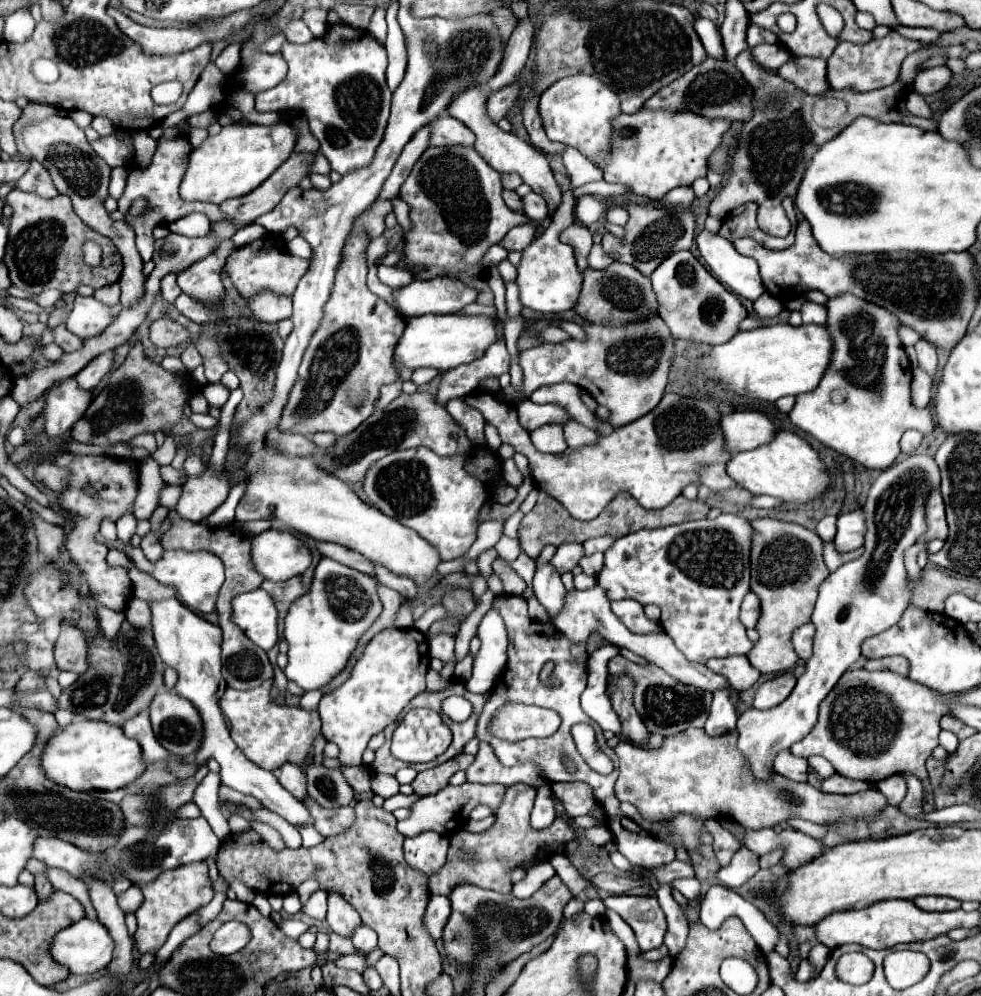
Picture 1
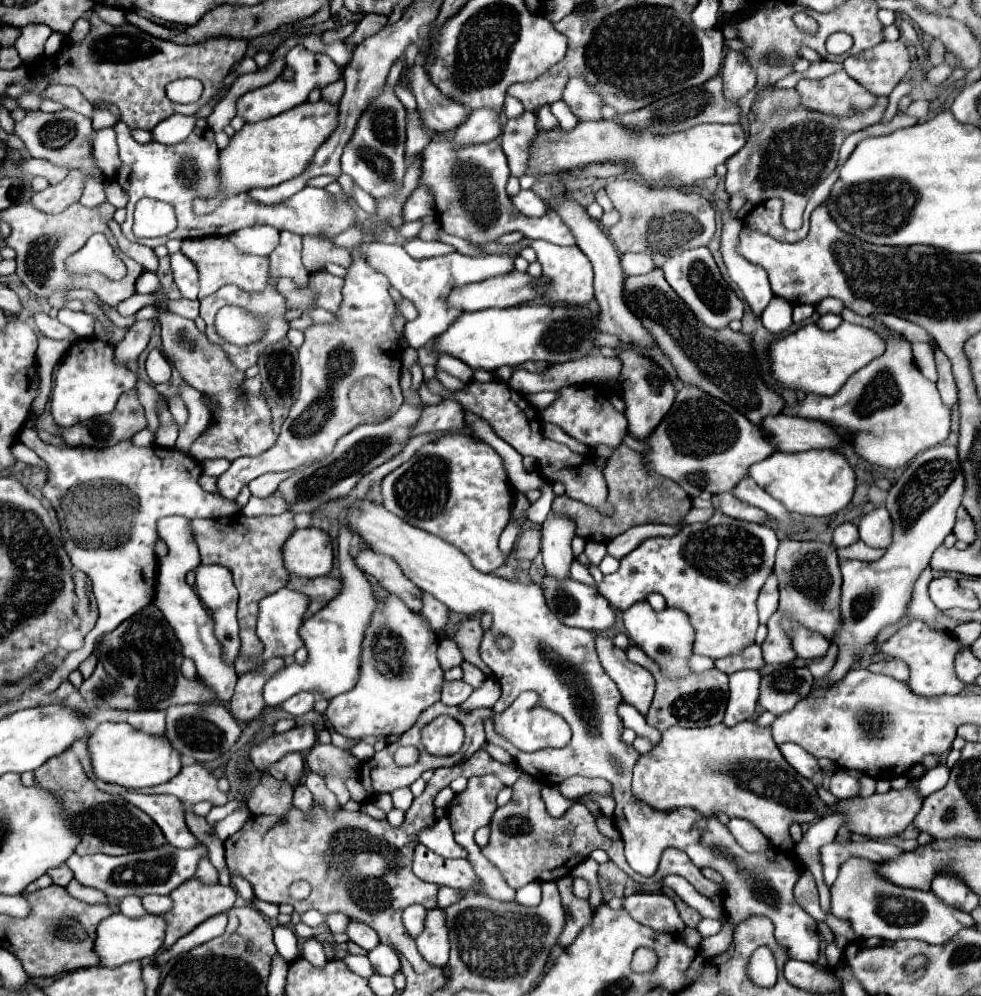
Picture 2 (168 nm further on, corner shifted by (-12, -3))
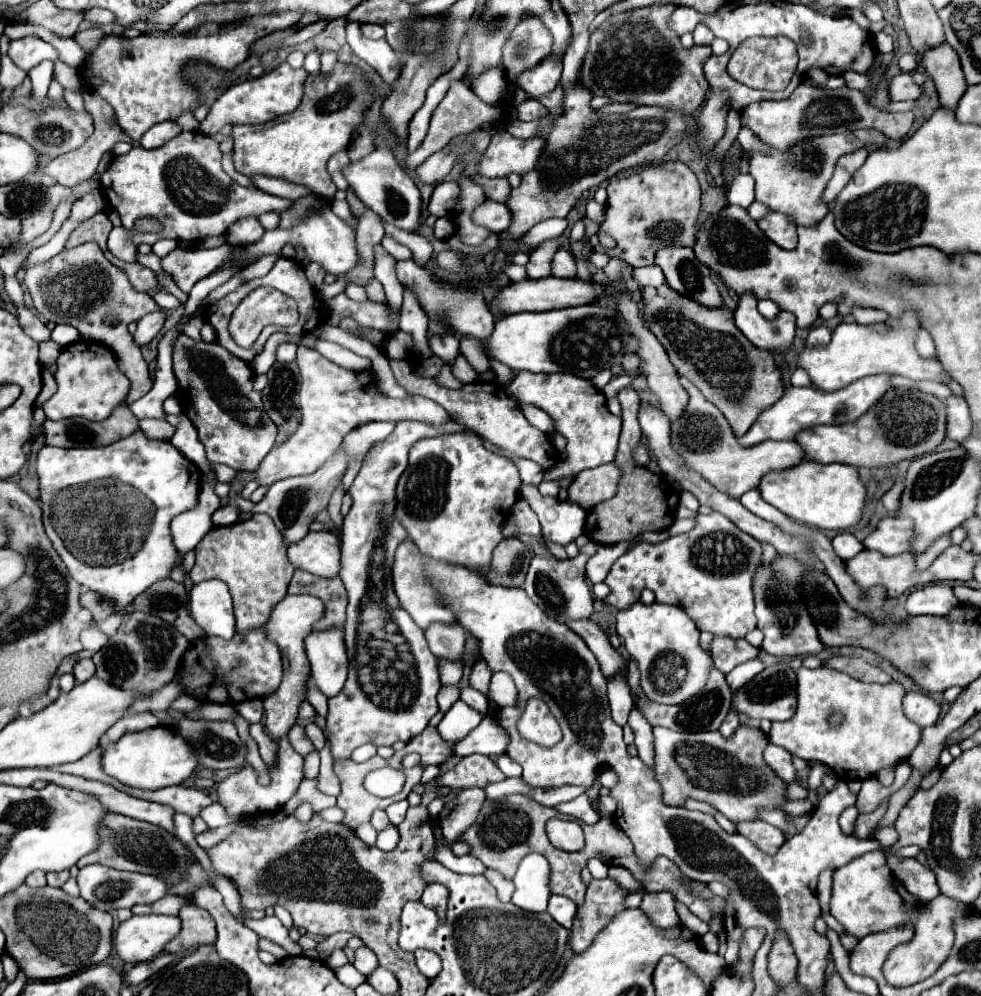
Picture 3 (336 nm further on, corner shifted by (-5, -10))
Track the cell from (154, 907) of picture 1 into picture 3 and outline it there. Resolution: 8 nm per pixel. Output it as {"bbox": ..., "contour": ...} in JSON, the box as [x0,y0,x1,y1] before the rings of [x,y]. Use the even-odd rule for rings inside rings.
{"bbox":[166,905,216,961],"contour":[[[188,905],[182,907],[178,917],[182,919],[182,931],[166,945],[166,951],[174,953],[176,961],[180,961],[184,951],[190,949],[192,945],[210,945],[216,941],[214,919],[204,909]]]}

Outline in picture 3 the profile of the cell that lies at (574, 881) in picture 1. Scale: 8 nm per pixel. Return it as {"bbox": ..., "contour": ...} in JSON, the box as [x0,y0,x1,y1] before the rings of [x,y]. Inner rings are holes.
{"bbox":[548,895,576,929],"contour":[[[552,895],[550,897],[550,903],[548,903],[548,913],[552,915],[552,919],[556,923],[560,923],[562,927],[570,929],[572,927],[572,921],[574,921],[574,915],[576,915],[576,903],[568,897],[560,897],[560,895]]]}

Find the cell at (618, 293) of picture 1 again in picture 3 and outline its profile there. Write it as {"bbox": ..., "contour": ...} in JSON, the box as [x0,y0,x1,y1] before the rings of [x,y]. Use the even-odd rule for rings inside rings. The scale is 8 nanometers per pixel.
{"bbox":[640,285,784,437],"contour":[[[668,285],[658,289],[642,287],[640,297],[646,303],[644,317],[648,329],[664,345],[678,375],[690,379],[706,401],[714,403],[724,413],[730,427],[736,431],[736,437],[742,437],[756,417],[782,397],[784,385],[772,353],[750,345],[744,333],[734,325],[732,309],[724,305],[714,309],[698,305]]]}

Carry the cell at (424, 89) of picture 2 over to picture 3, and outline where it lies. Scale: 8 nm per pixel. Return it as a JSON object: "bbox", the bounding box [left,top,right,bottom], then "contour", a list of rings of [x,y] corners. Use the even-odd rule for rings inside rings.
{"bbox":[346,21,402,85],"contour":[[[346,21],[346,39],[348,39],[348,45],[352,47],[352,51],[360,59],[364,59],[368,65],[372,65],[388,85],[392,85],[398,79],[400,69],[402,69],[400,53],[390,49],[388,43],[366,39],[360,31],[358,21]]]}

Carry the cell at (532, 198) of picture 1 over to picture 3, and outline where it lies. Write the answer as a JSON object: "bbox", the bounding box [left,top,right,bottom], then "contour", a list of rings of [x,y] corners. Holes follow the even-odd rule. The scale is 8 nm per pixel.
{"bbox":[472,201,510,233],"contour":[[[484,201],[482,205],[478,205],[478,209],[474,209],[472,217],[476,225],[482,225],[492,233],[500,233],[510,225],[510,211],[504,203],[496,201]]]}

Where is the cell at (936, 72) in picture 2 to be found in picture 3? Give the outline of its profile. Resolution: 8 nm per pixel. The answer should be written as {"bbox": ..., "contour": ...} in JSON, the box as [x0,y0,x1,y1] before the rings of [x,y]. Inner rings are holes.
{"bbox":[890,73,922,101],"contour":[[[898,73],[890,81],[890,101],[914,101],[922,93],[922,87],[918,87],[910,73]]]}

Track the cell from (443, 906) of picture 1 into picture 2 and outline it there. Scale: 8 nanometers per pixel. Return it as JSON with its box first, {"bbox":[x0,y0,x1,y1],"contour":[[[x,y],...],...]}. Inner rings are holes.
{"bbox":[417,908,449,968],"contour":[[[433,908],[427,912],[425,930],[417,936],[419,954],[435,966],[445,968],[449,960],[449,932],[445,930],[445,912]]]}

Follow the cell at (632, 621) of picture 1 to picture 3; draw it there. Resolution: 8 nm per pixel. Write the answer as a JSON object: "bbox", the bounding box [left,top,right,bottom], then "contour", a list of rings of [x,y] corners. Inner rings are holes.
{"bbox":[616,601,712,705],"contour":[[[636,601],[634,605],[620,609],[616,619],[618,619],[616,631],[622,637],[626,651],[630,653],[630,659],[638,663],[640,687],[650,701],[664,705],[680,705],[706,685],[706,677],[712,669],[712,657],[700,647],[700,631],[682,609],[678,609],[676,605],[664,605],[664,603],[644,605],[642,601]]]}

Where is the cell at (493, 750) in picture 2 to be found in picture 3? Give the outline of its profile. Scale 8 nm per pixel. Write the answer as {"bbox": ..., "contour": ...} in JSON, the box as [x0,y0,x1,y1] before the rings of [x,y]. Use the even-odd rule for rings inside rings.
{"bbox":[496,755,522,777],"contour":[[[502,755],[502,757],[496,761],[496,765],[502,769],[502,773],[504,773],[506,777],[520,777],[520,775],[522,775],[522,767],[520,767],[516,761],[512,761],[508,755]]]}

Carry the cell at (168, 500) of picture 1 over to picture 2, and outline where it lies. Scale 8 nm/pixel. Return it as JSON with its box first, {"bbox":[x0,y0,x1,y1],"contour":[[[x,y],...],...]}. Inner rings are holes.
{"bbox":[21,428,239,692],"contour":[[[23,428],[21,442],[37,452],[49,466],[49,480],[43,486],[45,498],[57,510],[61,532],[65,538],[65,550],[75,568],[83,570],[93,582],[93,594],[99,604],[97,626],[87,634],[85,646],[45,674],[37,684],[25,692],[55,692],[61,682],[69,678],[73,670],[95,650],[93,642],[101,634],[109,634],[123,620],[131,618],[147,604],[155,594],[155,524],[163,516],[185,518],[221,518],[239,512],[235,502],[227,502],[217,494],[201,490],[197,478],[201,476],[199,464],[191,456],[183,456],[179,450],[163,448],[137,448],[129,440],[119,442],[105,450],[83,448],[55,448],[39,440],[33,428]]]}

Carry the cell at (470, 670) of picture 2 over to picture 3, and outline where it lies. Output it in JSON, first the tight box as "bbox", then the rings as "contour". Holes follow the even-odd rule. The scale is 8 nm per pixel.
{"bbox":[460,687,488,715],"contour":[[[472,687],[462,689],[460,699],[462,699],[464,703],[468,703],[472,709],[476,709],[478,713],[482,713],[482,715],[486,715],[486,713],[488,713],[488,699],[486,699],[486,695],[478,693],[476,689],[472,689]]]}

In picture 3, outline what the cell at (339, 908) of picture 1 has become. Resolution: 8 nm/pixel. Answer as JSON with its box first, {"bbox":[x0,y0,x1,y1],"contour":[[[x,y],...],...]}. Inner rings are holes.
{"bbox":[352,947,378,977],"contour":[[[360,947],[356,949],[356,959],[352,963],[364,977],[368,977],[376,967],[378,967],[378,957],[374,955],[374,951],[370,951],[368,947]]]}

